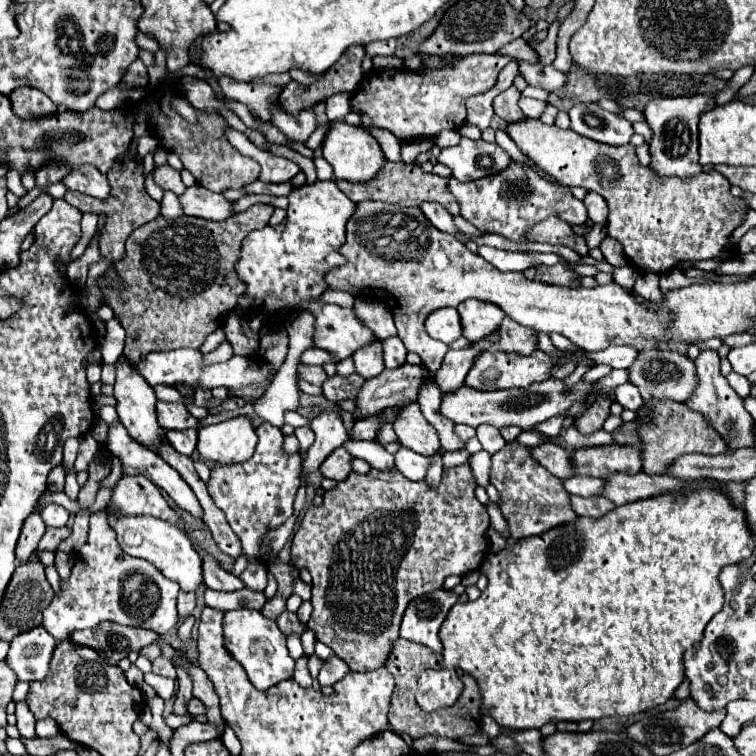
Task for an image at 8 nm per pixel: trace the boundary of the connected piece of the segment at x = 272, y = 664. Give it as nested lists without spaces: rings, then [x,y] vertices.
[[[253,609],[227,611],[223,617],[223,641],[225,641],[225,649],[231,653],[235,661],[241,663],[241,667],[247,671],[249,681],[259,691],[267,691],[279,681],[293,677],[295,661],[287,651],[285,635],[279,631],[277,623],[273,619],[267,619],[261,611],[253,611]]]

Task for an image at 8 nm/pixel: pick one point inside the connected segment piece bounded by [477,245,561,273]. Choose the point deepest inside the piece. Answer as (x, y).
(504, 261)

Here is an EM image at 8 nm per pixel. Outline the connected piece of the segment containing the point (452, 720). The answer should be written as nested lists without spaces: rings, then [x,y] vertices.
[[[395,639],[393,649],[385,661],[385,669],[395,677],[395,691],[391,697],[391,707],[389,707],[389,723],[393,729],[407,733],[409,737],[417,739],[423,735],[437,735],[437,737],[449,737],[449,739],[459,739],[463,735],[475,735],[481,723],[481,713],[479,713],[479,687],[471,681],[471,677],[467,677],[467,673],[463,675],[463,685],[465,691],[459,697],[459,701],[451,707],[439,709],[435,713],[425,713],[423,709],[417,707],[415,703],[415,689],[417,689],[417,679],[423,671],[423,667],[437,667],[441,661],[441,655],[429,651],[425,645],[417,645],[413,641],[407,639]]]

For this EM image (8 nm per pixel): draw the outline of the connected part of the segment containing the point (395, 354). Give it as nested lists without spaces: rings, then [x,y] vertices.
[[[391,337],[383,341],[383,359],[387,369],[401,367],[405,363],[405,355],[407,355],[407,349],[403,341],[399,341],[399,337]]]

